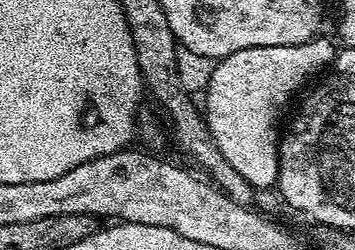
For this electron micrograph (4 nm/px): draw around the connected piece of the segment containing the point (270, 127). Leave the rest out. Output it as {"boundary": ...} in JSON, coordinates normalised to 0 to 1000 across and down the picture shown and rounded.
{"boundary":[[[910,156],[862,160],[814,184],[713,184],[668,200],[625,228],[589,312],[577,364],[577,476],[600,536],[600,568],[611,568],[611,600],[623,600],[634,648],[645,648],[645,664],[656,664],[656,680],[668,680],[668,696],[679,696],[679,712],[690,712],[690,728],[701,728],[721,760],[772,756],[786,712],[786,560],[780,528],[775,544],[775,480],[794,472],[797,416],[817,408],[820,380],[873,304],[896,308],[913,280],[930,276],[949,220],[949,192]]]}

